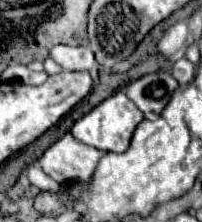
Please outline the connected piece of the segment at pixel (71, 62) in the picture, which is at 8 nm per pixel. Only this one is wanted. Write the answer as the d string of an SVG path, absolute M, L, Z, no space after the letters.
M56 45L50 51L50 57L62 65L66 71L88 71L96 65L94 53L86 45L70 47L70 45Z

